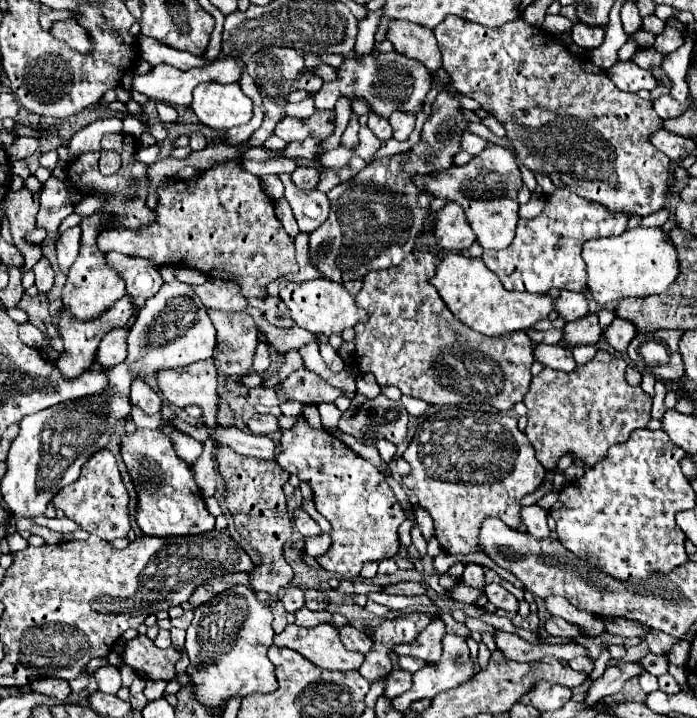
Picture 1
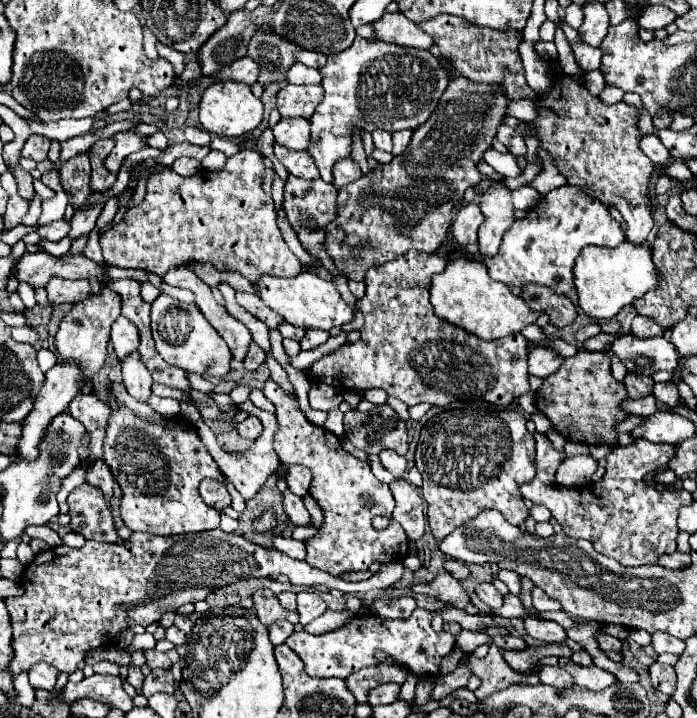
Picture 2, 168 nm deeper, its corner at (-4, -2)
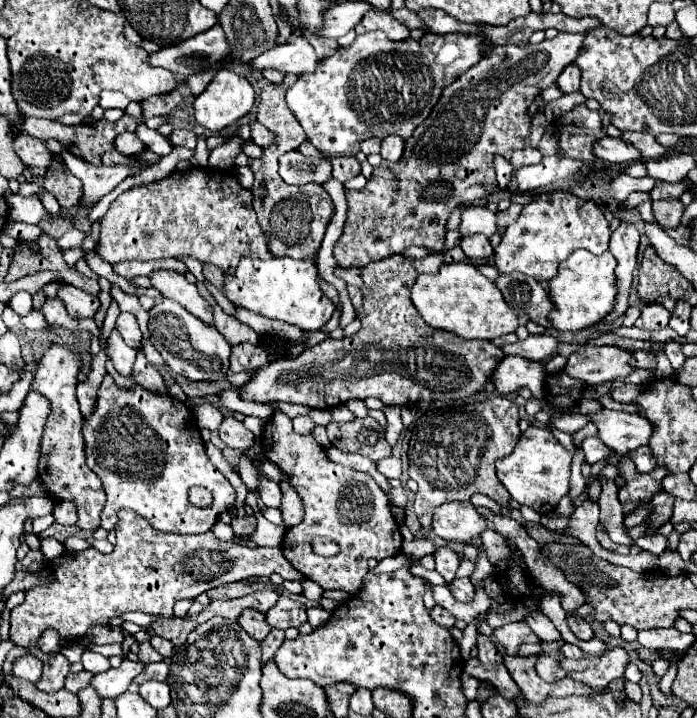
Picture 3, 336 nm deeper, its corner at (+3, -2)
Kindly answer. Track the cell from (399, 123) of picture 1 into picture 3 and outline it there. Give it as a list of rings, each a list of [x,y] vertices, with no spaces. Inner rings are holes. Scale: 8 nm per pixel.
[[[389,135],[383,139],[383,145],[381,145],[381,157],[383,159],[389,159],[389,161],[399,161],[401,153],[403,153],[403,139],[399,135]]]

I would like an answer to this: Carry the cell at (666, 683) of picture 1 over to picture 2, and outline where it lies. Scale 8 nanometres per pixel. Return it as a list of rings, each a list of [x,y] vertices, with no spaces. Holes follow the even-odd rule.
[[[652,663],[650,665],[650,677],[652,677],[652,685],[656,691],[672,695],[676,689],[676,671],[670,665],[664,663]]]

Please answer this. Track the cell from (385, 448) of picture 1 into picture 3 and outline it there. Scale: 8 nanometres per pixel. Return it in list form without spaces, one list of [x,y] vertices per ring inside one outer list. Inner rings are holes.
[[[391,455],[387,459],[381,459],[377,461],[377,471],[385,477],[393,477],[393,479],[399,479],[401,477],[401,459]]]

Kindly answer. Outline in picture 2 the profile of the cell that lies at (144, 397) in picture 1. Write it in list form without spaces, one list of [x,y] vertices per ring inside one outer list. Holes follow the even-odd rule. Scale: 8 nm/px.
[[[130,353],[128,357],[120,359],[120,363],[122,363],[122,381],[126,385],[126,391],[134,399],[146,401],[152,395],[150,393],[152,377],[146,365],[140,361],[140,353]]]

